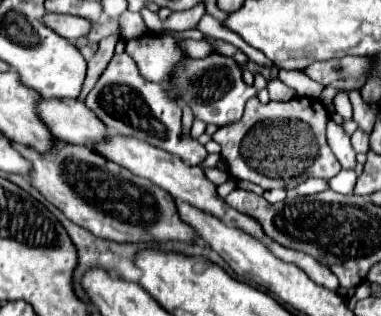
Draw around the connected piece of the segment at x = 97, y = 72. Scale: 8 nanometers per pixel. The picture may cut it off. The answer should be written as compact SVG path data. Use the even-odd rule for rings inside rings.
M118 29L114 35L106 37L100 41L100 49L98 49L98 51L94 53L94 57L88 61L87 74L83 83L82 91L78 97L79 100L84 101L86 99L88 91L96 85L96 81L100 79L100 75L102 75L104 69L108 67L112 55L114 55L114 45L116 45L116 53L124 52L126 41L124 41L124 39L119 40L120 38L120 30Z

